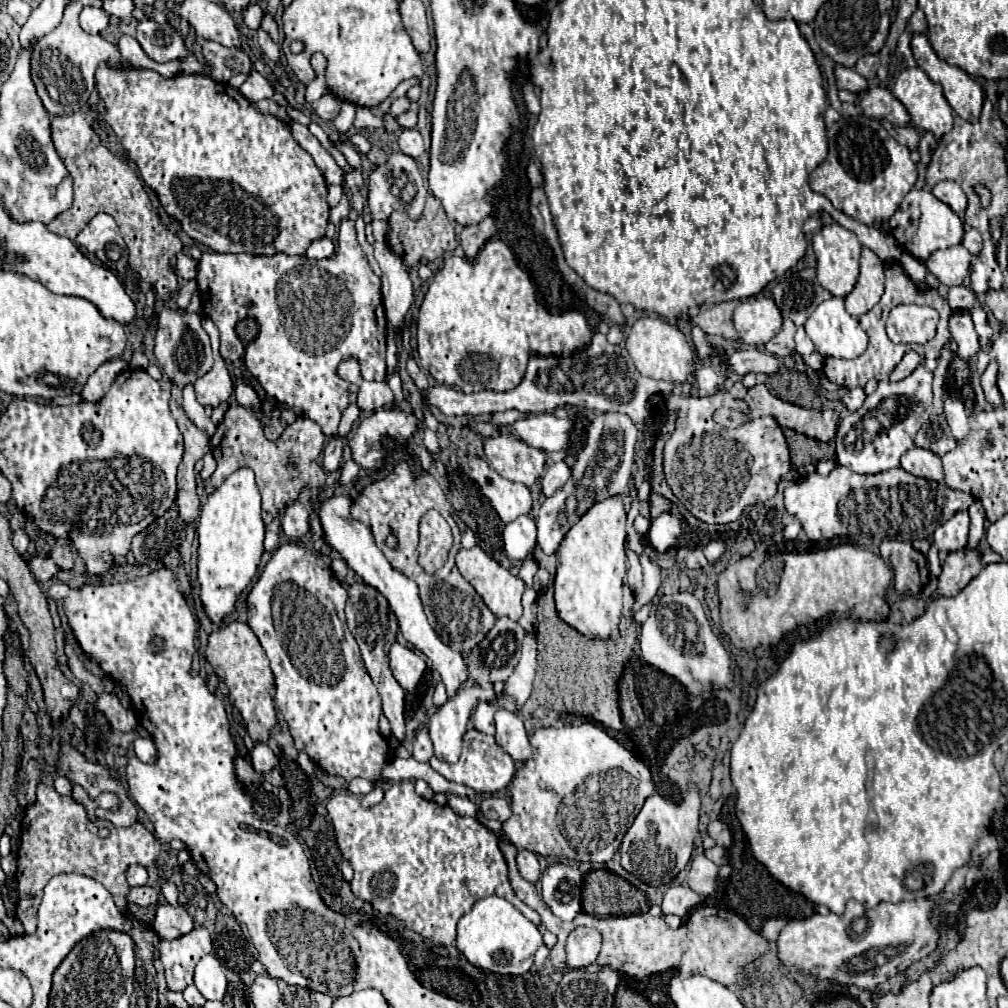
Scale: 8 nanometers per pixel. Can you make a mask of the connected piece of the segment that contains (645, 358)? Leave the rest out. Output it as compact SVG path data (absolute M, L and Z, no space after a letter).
M660 316L638 318L626 338L626 350L632 356L638 372L656 380L684 384L690 380L694 372L694 354L692 354L690 344L686 342L686 336Z

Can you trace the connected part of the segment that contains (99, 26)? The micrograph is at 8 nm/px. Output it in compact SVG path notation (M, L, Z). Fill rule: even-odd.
M85 6L79 15L80 25L90 34L100 34L102 30L106 30L108 20L110 20L110 14L102 7Z

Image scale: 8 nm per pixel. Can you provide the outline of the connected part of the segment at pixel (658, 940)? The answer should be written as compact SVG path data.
M500 840L500 850L508 862L508 870L510 870L510 884L516 892L516 896L528 904L530 908L534 908L544 926L554 932L558 936L558 944L552 948L550 952L550 962L554 972L570 972L574 968L566 968L566 938L568 934L579 926L592 926L602 934L602 950L598 954L598 960L582 970L588 972L600 972L604 968L612 968L618 972L624 972L632 978L644 978L656 972L664 972L670 968L676 968L682 976L694 976L696 972L702 976L708 976L724 986L734 986L734 984L742 984L742 968L744 964L748 964L750 960L756 960L758 956L762 956L762 952L768 952L768 942L754 932L740 916L735 913L721 910L716 916L706 916L694 912L680 928L670 928L662 916L654 918L650 914L636 914L636 916L614 916L614 918L596 918L596 916L588 916L584 912L580 912L574 920L570 922L562 922L558 920L550 908L546 908L546 904L542 902L542 898L538 896L538 890L534 884L522 880L522 876L518 874L516 868L516 848L506 842Z

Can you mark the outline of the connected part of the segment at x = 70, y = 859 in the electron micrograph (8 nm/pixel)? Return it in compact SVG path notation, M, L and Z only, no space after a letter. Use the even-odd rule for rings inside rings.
M38 784L38 798L36 802L26 810L26 816L22 818L22 838L20 838L20 850L18 850L18 894L20 894L20 900L18 900L18 908L16 908L16 918L22 922L26 934L34 934L36 932L36 910L38 910L38 898L42 896L42 890L44 886L48 884L48 880L54 876L54 874L60 874L60 872L80 872L80 874L88 874L90 878L102 882L106 886L106 890L110 894L116 896L116 906L120 912L126 912L128 910L128 892L130 892L130 886L126 882L126 868L130 864L138 864L145 868L155 865L156 858L160 854L160 844L158 840L142 826L142 824L132 824L128 828L118 828L114 824L108 824L104 820L90 820L86 816L86 808L76 802L72 796L60 796L54 786L48 786L48 784ZM108 824L108 830L110 830L110 836L106 838L100 838L98 836L98 830L100 826L106 826Z

